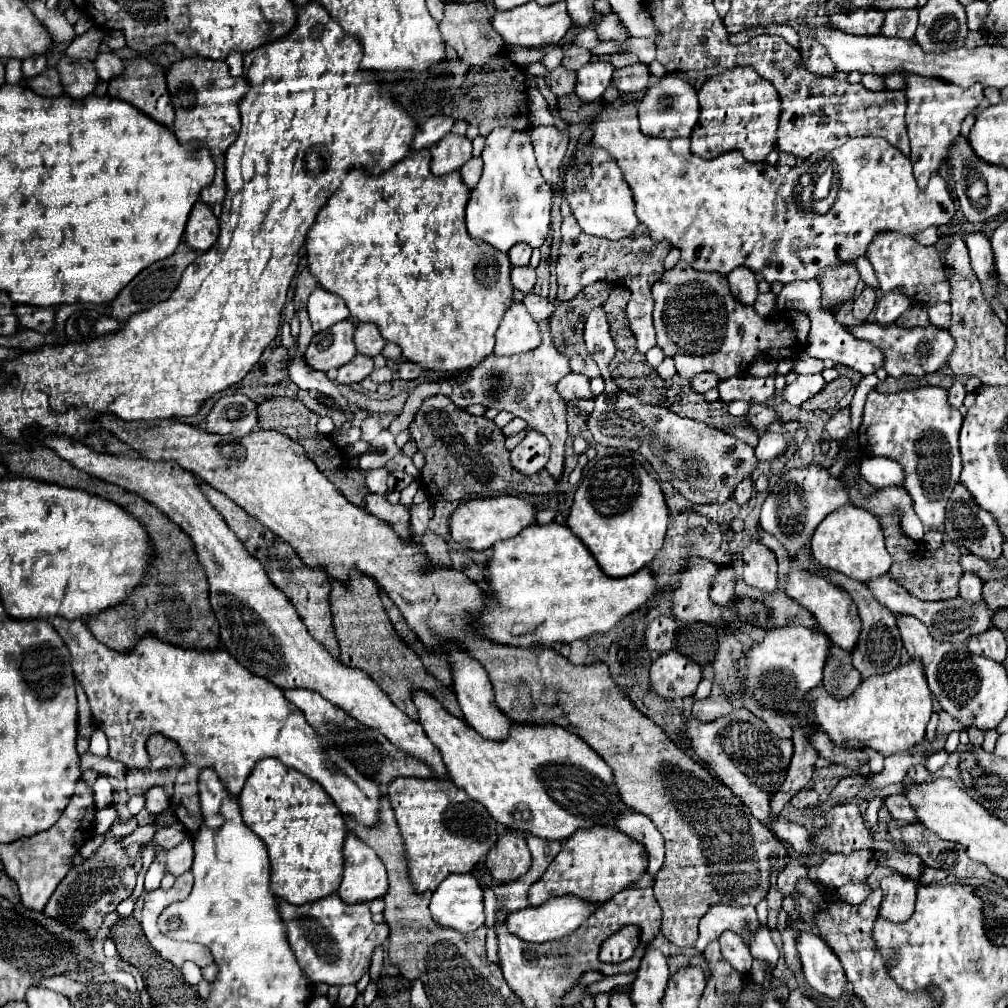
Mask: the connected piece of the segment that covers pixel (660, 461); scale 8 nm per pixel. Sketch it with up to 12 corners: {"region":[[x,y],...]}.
{"region":[[602,306],[584,340],[606,380],[598,444],[638,452],[694,504],[722,504],[760,462],[718,428],[616,386]]}

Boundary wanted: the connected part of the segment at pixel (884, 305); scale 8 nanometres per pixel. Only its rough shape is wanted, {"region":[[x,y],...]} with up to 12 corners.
{"region":[[894,290],[878,302],[874,318],[890,326],[912,306],[906,294]]}

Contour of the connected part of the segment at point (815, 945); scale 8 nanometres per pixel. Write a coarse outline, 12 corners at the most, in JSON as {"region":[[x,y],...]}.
{"region":[[800,934],[798,952],[808,984],[838,1000],[846,974],[818,936]]}

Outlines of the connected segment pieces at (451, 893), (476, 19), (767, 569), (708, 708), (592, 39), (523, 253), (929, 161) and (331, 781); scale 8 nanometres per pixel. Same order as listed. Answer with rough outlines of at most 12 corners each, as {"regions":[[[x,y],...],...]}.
{"regions":[[[472,874],[440,882],[430,902],[440,926],[470,934],[484,924]],[[484,2],[446,4],[442,38],[468,66],[508,46]],[[752,542],[744,554],[744,582],[778,590],[778,564],[770,548]],[[720,694],[698,700],[692,716],[712,722],[732,712],[732,704]],[[582,28],[572,40],[574,46],[592,50],[598,46],[594,28]],[[516,244],[510,252],[512,266],[526,266],[532,256],[528,244]],[[908,78],[918,188],[940,170],[984,88]],[[80,620],[70,650],[110,756],[162,734],[238,798],[256,762],[378,824],[382,786],[226,650],[144,636],[120,654]]]}

